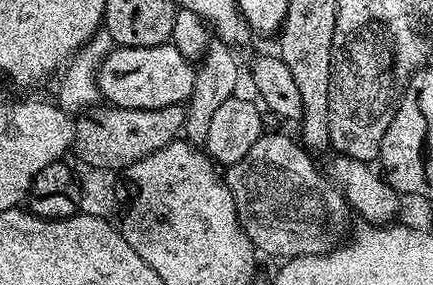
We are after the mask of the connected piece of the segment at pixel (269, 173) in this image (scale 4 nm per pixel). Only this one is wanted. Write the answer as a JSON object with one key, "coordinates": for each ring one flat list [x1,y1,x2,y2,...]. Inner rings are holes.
{"coordinates":[[265,133,258,141,254,141,250,153,246,153,242,161,226,171,226,182,234,197,236,216,246,237,250,237,261,256,277,255,280,261,297,259,303,255,325,255,327,251,341,246,350,231,350,208,340,187,324,180,323,173,312,164,313,156,293,139,288,135]]}

